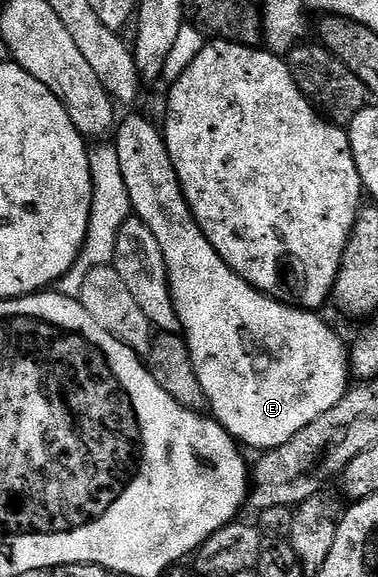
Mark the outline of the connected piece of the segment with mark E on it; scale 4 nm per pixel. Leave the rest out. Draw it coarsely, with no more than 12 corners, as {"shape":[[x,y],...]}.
{"shape":[[116,126],[208,412],[278,449],[351,385],[320,312],[211,247],[165,134]]}

